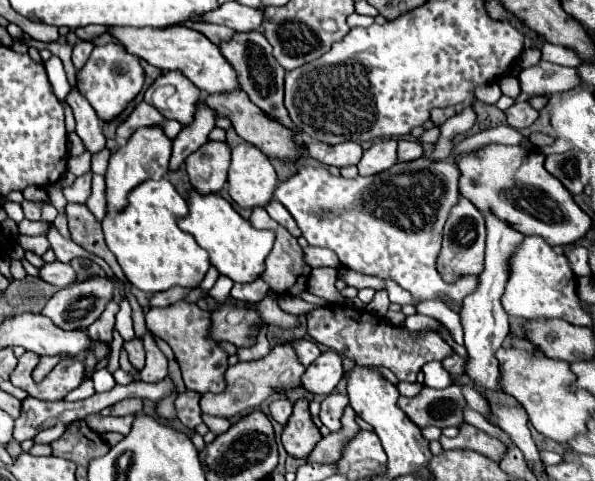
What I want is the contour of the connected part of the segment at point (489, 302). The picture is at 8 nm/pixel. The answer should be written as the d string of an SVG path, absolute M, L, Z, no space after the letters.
M483 212L487 222L487 250L485 250L485 270L479 274L479 288L477 292L469 294L463 300L459 318L465 330L465 348L469 352L469 368L467 374L479 384L481 388L497 390L497 376L499 376L499 362L495 360L495 352L501 348L507 332L509 332L509 316L503 312L501 296L505 292L505 284L509 280L509 262L515 254L515 248L523 242L523 234L511 228L511 224L499 220L491 212Z

